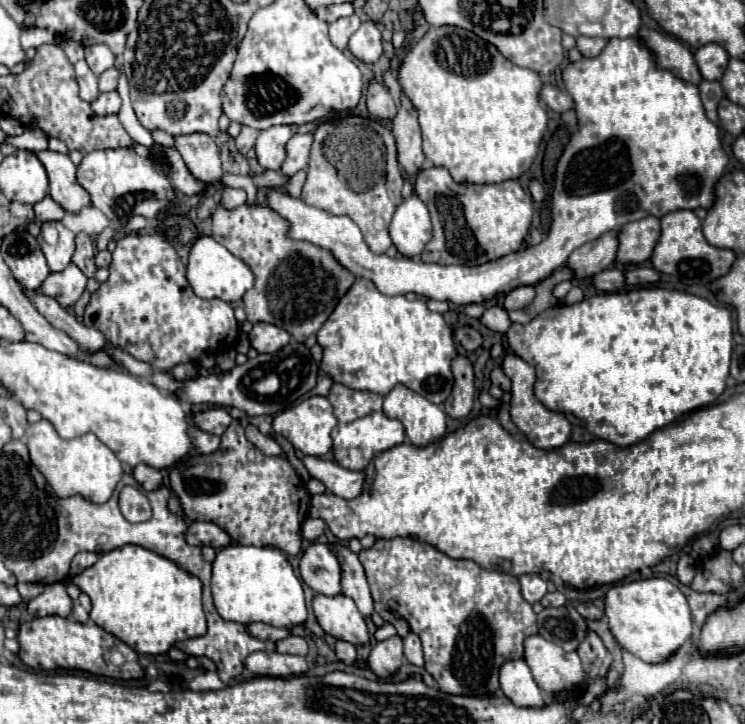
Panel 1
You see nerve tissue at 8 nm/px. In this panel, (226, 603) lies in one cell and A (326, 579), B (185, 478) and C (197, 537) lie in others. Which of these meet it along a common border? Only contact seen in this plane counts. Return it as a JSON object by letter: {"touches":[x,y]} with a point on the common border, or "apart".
{"A":{"touches":[298,576]},"B":{"touches":[262,546]},"C":{"touches":[224,546]}}

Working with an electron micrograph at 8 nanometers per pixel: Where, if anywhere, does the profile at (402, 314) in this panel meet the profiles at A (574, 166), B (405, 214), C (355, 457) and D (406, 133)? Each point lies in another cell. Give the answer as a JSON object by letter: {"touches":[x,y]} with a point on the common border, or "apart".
{"A":{"touches":[379,290]},"B":"apart","C":{"touches":[357,390]},"D":"apart"}

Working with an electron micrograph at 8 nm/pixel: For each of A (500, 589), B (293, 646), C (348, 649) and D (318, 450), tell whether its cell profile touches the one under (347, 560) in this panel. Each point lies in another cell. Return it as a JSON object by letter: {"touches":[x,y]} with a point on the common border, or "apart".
{"A":{"touches":[366,578]},"B":"apart","C":"apart","D":"apart"}

